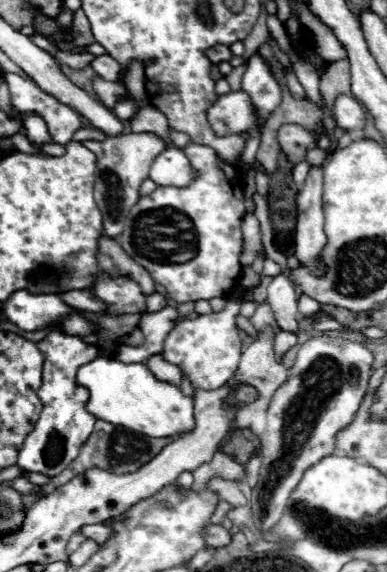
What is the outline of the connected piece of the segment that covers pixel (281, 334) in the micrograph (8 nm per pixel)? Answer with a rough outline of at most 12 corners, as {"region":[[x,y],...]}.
{"region":[[276,333],[274,349],[282,357],[292,345],[296,345],[296,333]]}

